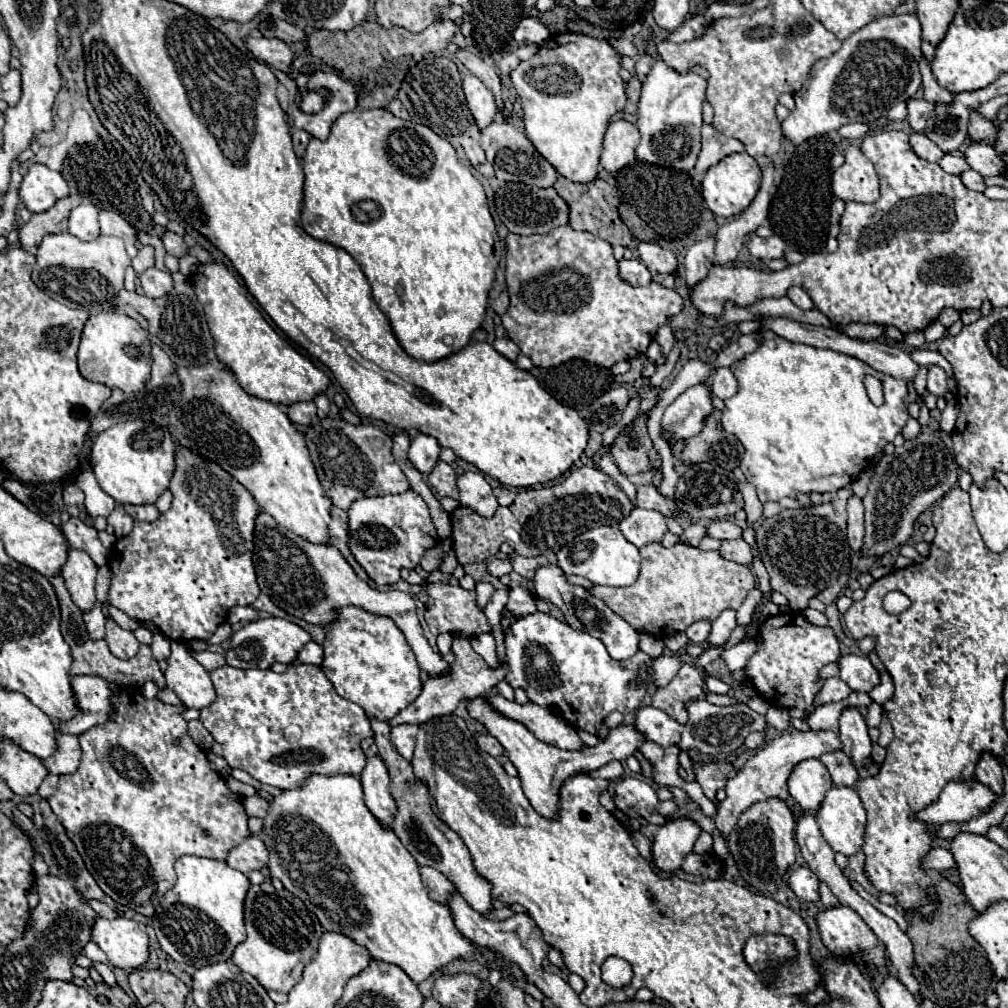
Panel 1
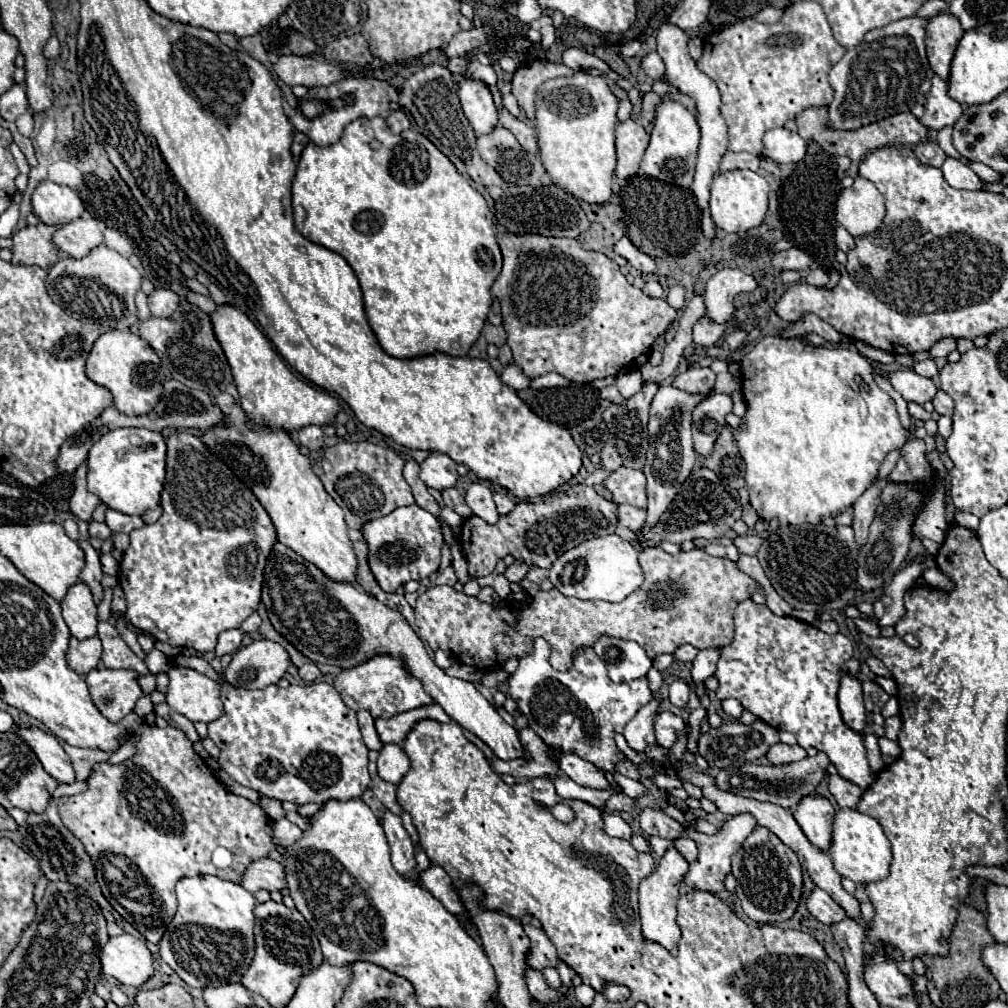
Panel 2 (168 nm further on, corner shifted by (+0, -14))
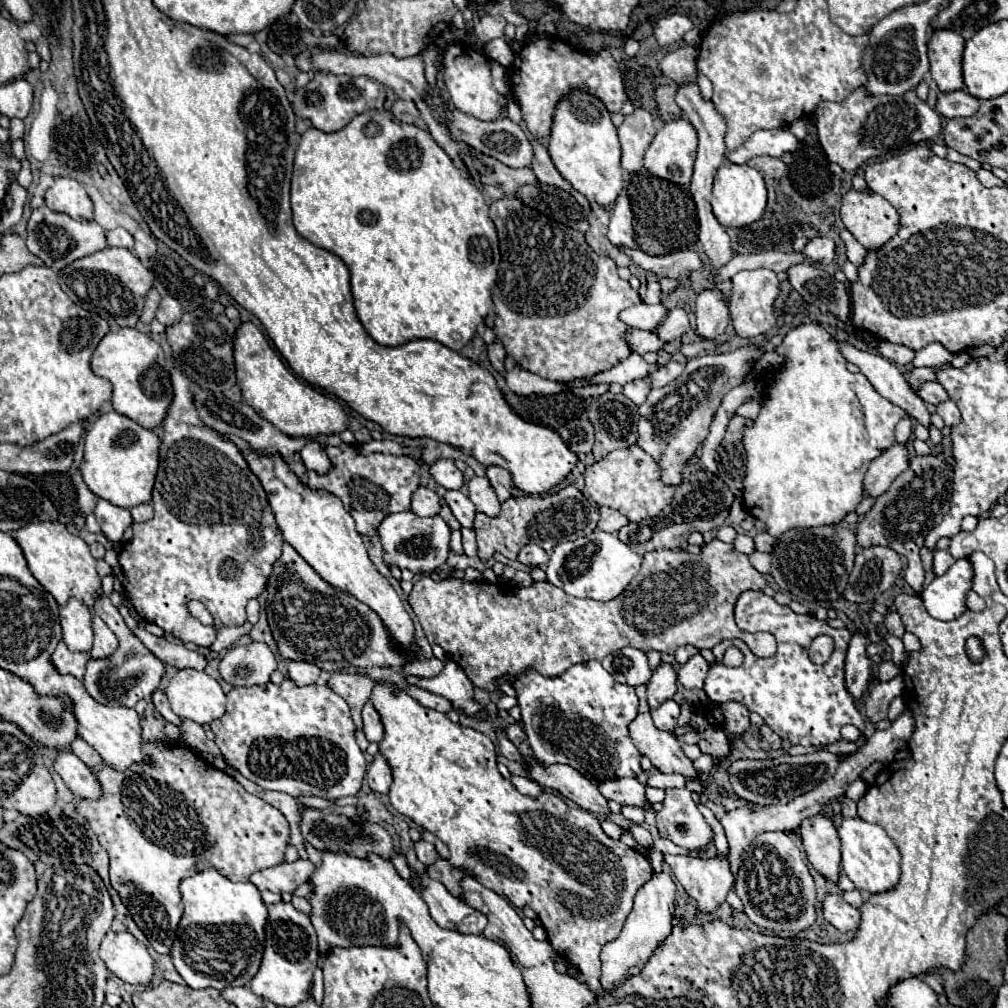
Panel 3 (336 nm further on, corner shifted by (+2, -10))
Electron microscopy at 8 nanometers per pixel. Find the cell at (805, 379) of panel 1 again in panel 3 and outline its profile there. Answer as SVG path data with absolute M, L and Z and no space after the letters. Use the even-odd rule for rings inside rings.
M801 325L797 329L791 329L783 343L777 347L777 353L785 359L783 367L773 373L773 375L765 375L765 393L767 393L767 399L763 401L761 405L761 411L757 415L757 419L753 421L751 427L745 427L743 429L743 447L747 451L747 473L745 473L745 479L743 479L743 501L745 501L745 507L747 511L765 521L767 523L767 533L773 535L773 537L779 537L783 531L791 529L791 527L819 527L819 525L835 525L839 523L847 513L855 511L855 507L859 505L859 501L863 499L863 475L869 467L869 463L879 457L887 447L893 447L895 443L895 425L907 415L901 407L889 403L887 399L883 399L875 389L873 385L869 383L869 379L863 375L863 373L849 373L847 367L845 367L845 359L843 355L839 353L837 349L837 341L833 339L833 335L829 335L829 331L825 331L823 327L819 325Z

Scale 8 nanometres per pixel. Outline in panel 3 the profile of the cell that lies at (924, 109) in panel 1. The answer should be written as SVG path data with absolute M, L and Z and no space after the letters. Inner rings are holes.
M963 89L951 91L951 93L939 93L937 105L935 105L935 111L945 119L971 117L977 109L979 109L979 99L971 97Z

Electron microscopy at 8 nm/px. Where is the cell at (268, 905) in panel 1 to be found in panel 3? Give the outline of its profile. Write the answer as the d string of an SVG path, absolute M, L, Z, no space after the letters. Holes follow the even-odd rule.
M279 901L269 905L267 925L265 925L265 951L257 975L251 979L249 987L255 995L285 1007L295 1007L309 997L313 985L313 971L317 967L317 935L309 921L309 915L297 911L291 903Z

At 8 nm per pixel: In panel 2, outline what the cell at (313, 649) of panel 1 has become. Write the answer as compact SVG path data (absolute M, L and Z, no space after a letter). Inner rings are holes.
M305 663L303 667L299 667L299 677L303 681L307 681L307 683L313 683L313 681L317 681L321 677L321 671L317 669L315 663Z

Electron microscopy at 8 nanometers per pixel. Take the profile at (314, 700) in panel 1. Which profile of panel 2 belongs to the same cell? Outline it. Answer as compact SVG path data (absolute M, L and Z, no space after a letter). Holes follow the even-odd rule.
M229 683L221 685L221 701L225 713L209 723L209 737L221 749L219 765L241 785L255 789L265 797L279 801L293 801L299 805L305 803L325 803L325 801L349 801L359 799L369 787L367 771L367 747L361 739L355 711L349 709L337 689L329 683L311 683L311 685L289 685L281 689L269 685L259 691L237 689Z

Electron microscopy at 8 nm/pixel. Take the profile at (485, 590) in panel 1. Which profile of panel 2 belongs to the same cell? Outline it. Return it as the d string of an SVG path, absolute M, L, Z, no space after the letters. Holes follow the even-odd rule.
M497 575L497 577L495 577L493 589L495 589L495 593L497 593L501 599L507 599L507 595L511 593L511 587L509 587L509 581L507 581L505 575Z

